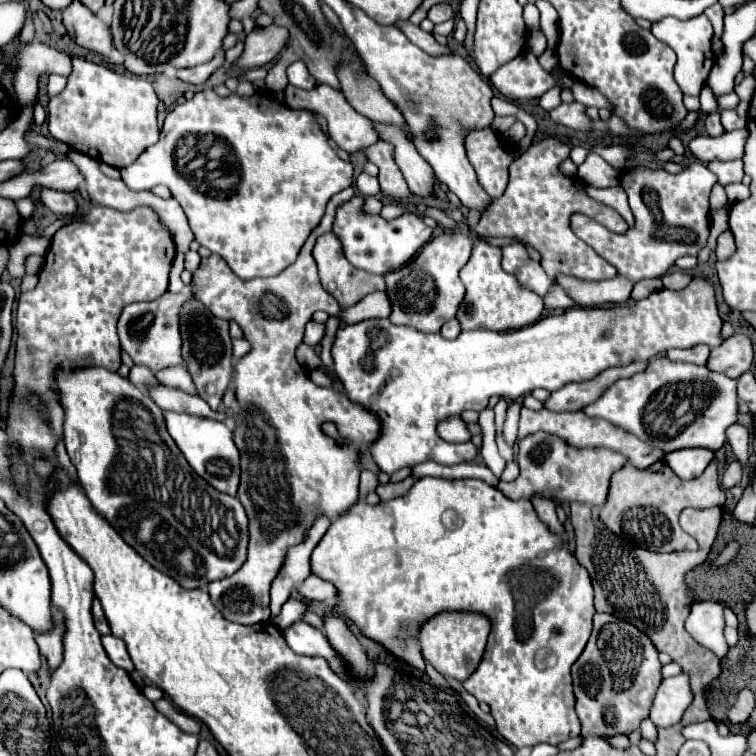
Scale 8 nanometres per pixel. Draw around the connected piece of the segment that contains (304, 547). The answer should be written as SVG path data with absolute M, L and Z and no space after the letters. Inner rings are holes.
M318 517L308 533L308 539L288 551L288 557L286 557L278 577L272 581L272 589L270 589L272 615L278 615L278 609L292 595L294 587L310 575L310 553L328 527L330 527L330 521L326 517Z

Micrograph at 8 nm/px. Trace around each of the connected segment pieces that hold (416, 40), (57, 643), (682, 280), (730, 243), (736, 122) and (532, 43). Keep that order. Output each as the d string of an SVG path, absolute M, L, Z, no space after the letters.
M400 21L400 23L396 23L396 27L402 29L402 33L404 33L404 35L414 43L414 45L418 45L420 49L424 49L426 53L434 53L434 55L450 53L448 47L438 45L436 39L434 39L430 33L422 31L418 25L414 25L414 23L410 23L410 21Z
M54 621L54 629L50 633L36 635L40 655L46 657L50 675L54 673L54 669L58 669L58 663L62 663L62 633L64 633L64 623Z
M670 271L661 277L663 287L674 291L686 287L691 279L690 273L686 273L686 271Z
M724 231L720 237L718 237L718 247L716 247L716 255L718 259L728 259L732 253L736 251L736 245L734 245L734 235L732 231Z
M736 109L722 110L721 123L726 131L734 131L734 129L742 129L744 127L744 119L736 113Z
M542 31L530 33L530 37L528 37L528 51L534 53L534 55L540 55L544 49L546 49L546 37L544 37L544 33Z

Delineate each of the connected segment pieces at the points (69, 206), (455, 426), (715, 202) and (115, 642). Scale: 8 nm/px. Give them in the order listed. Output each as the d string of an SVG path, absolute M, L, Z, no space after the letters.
M42 189L40 201L54 211L56 215L74 215L78 211L78 203L70 193L64 191L52 191L52 189Z
M452 417L452 419L446 419L442 423L438 423L438 435L444 439L444 441L452 441L452 443L462 443L462 441L470 441L470 431L466 427L466 423L460 419L460 417Z
M716 183L716 185L714 185L714 189L712 189L712 201L710 201L710 205L712 205L714 209L728 205L726 191L724 191L724 187L722 187L722 185L718 185L718 183Z
M104 635L104 637L102 637L102 645L104 645L106 653L110 655L110 659L112 659L120 669L126 669L128 673L134 671L134 663L130 661L130 655L128 655L128 651L126 651L126 643L124 643L120 637Z

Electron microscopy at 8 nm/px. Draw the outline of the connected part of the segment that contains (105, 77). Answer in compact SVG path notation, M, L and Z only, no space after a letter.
M72 57L72 73L68 75L68 85L64 87L62 93L58 93L56 97L50 97L48 129L56 141L66 143L70 149L86 153L100 163L122 169L132 165L150 145L158 141L160 129L156 123L156 107L158 107L158 97L148 77L120 75L104 65L86 61L82 57Z

